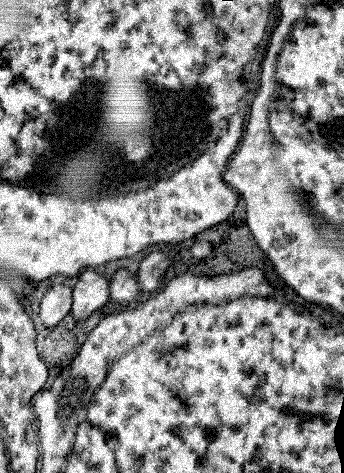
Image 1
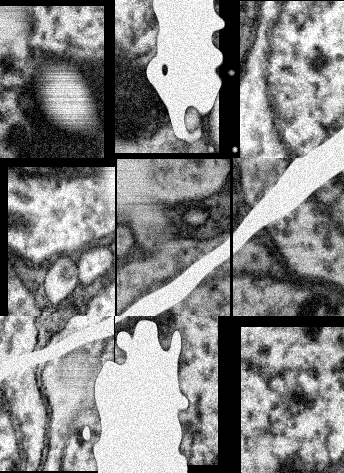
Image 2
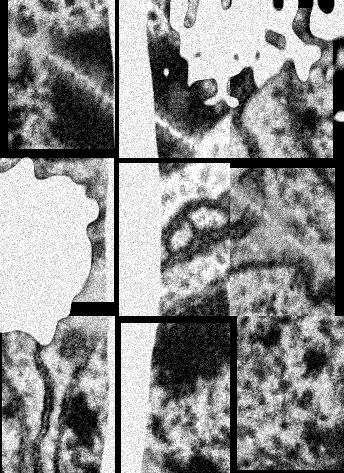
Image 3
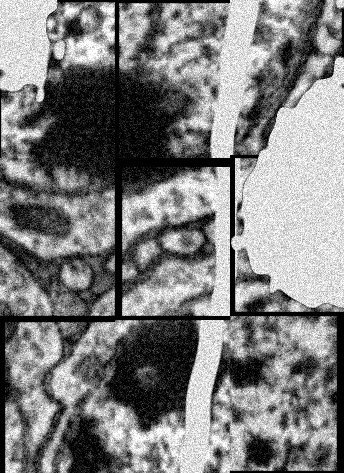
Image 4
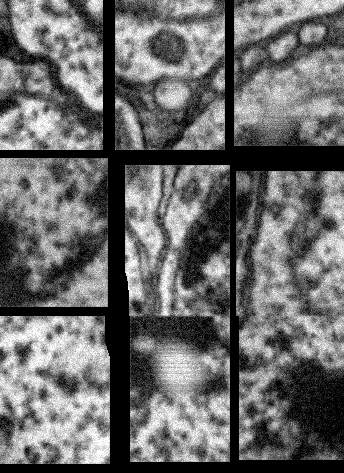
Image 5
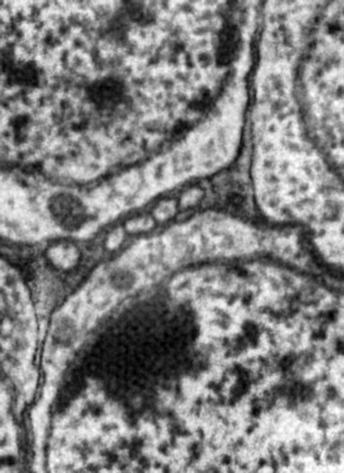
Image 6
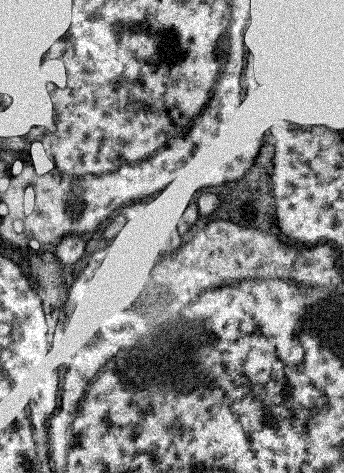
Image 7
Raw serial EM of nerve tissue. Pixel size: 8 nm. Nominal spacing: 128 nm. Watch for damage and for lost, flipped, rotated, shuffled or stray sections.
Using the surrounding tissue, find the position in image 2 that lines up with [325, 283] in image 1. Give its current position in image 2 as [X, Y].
[332, 268]

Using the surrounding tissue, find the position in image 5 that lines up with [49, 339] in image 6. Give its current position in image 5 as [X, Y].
[173, 189]

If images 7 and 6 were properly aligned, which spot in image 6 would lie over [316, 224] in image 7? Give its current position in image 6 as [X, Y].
[291, 204]

